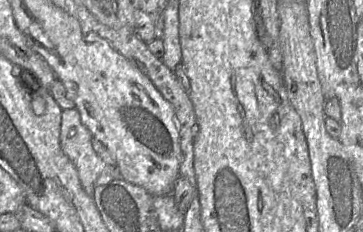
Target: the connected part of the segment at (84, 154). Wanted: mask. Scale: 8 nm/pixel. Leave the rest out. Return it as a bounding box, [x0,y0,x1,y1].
[60,110,121,195]

